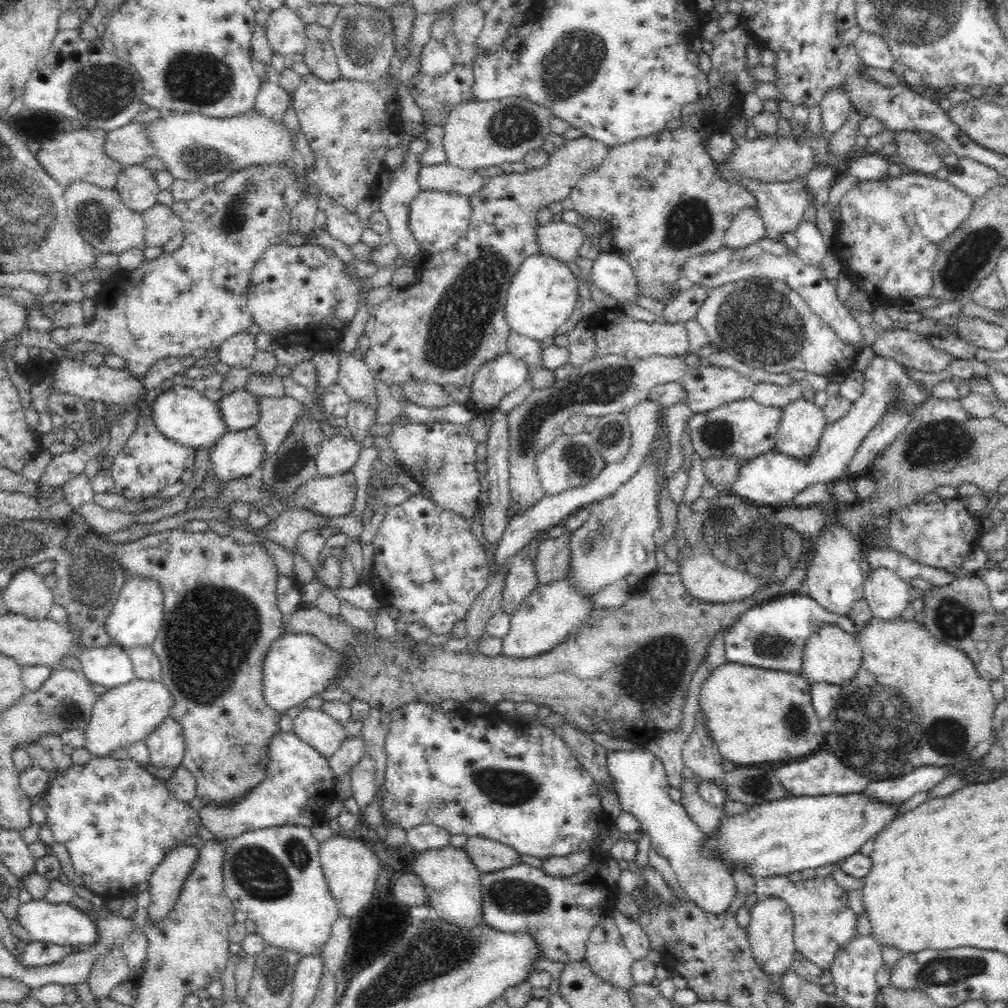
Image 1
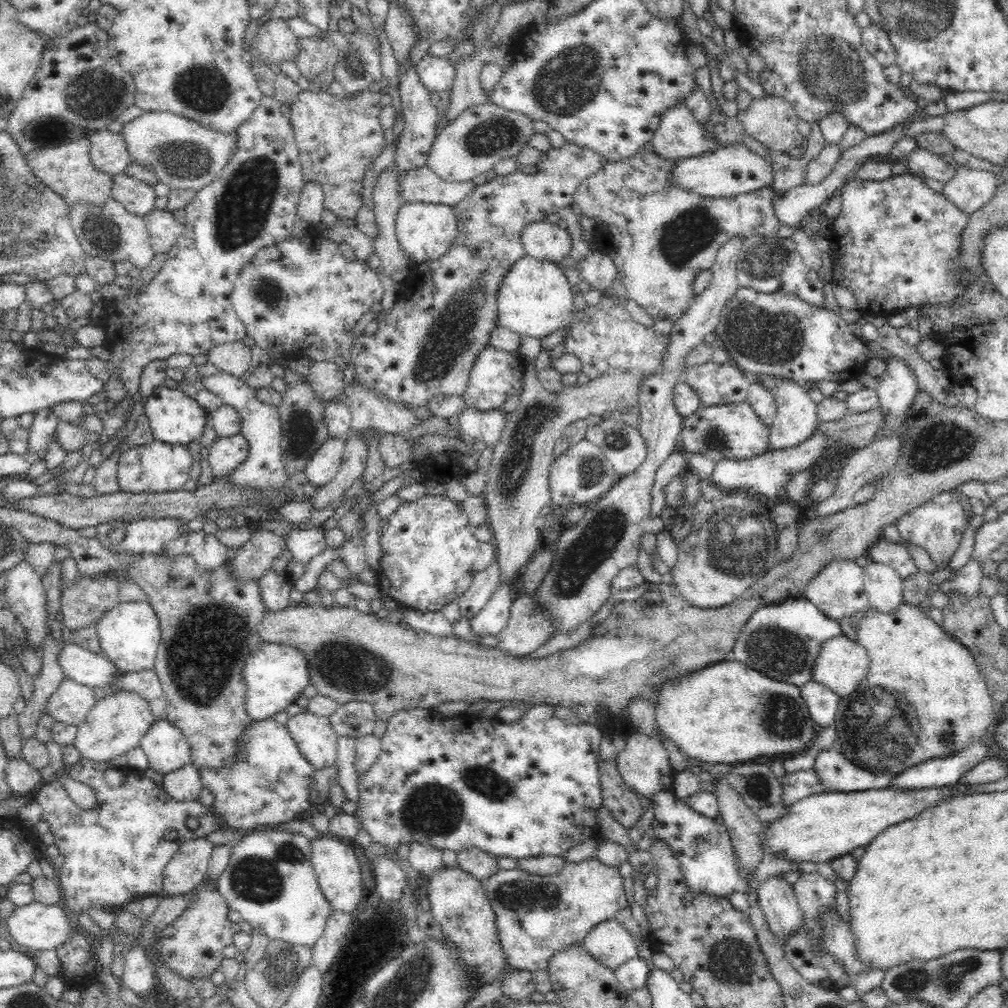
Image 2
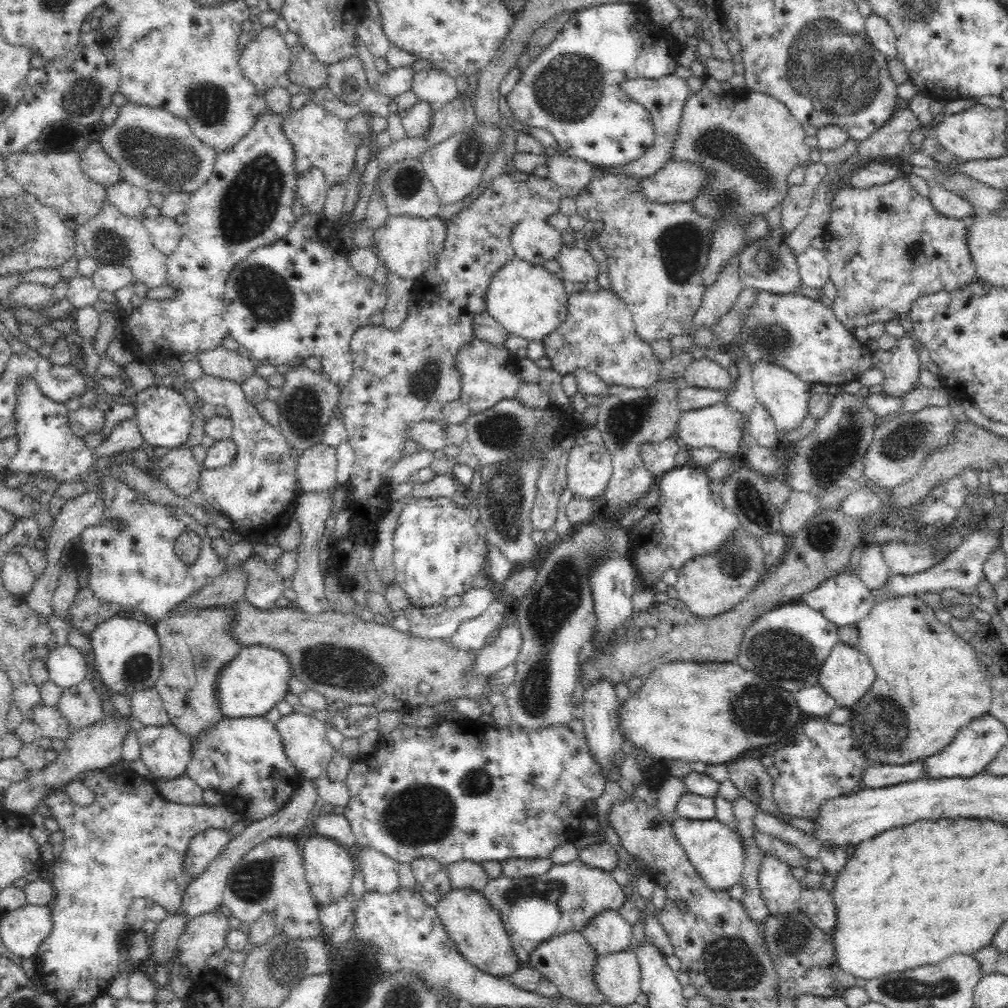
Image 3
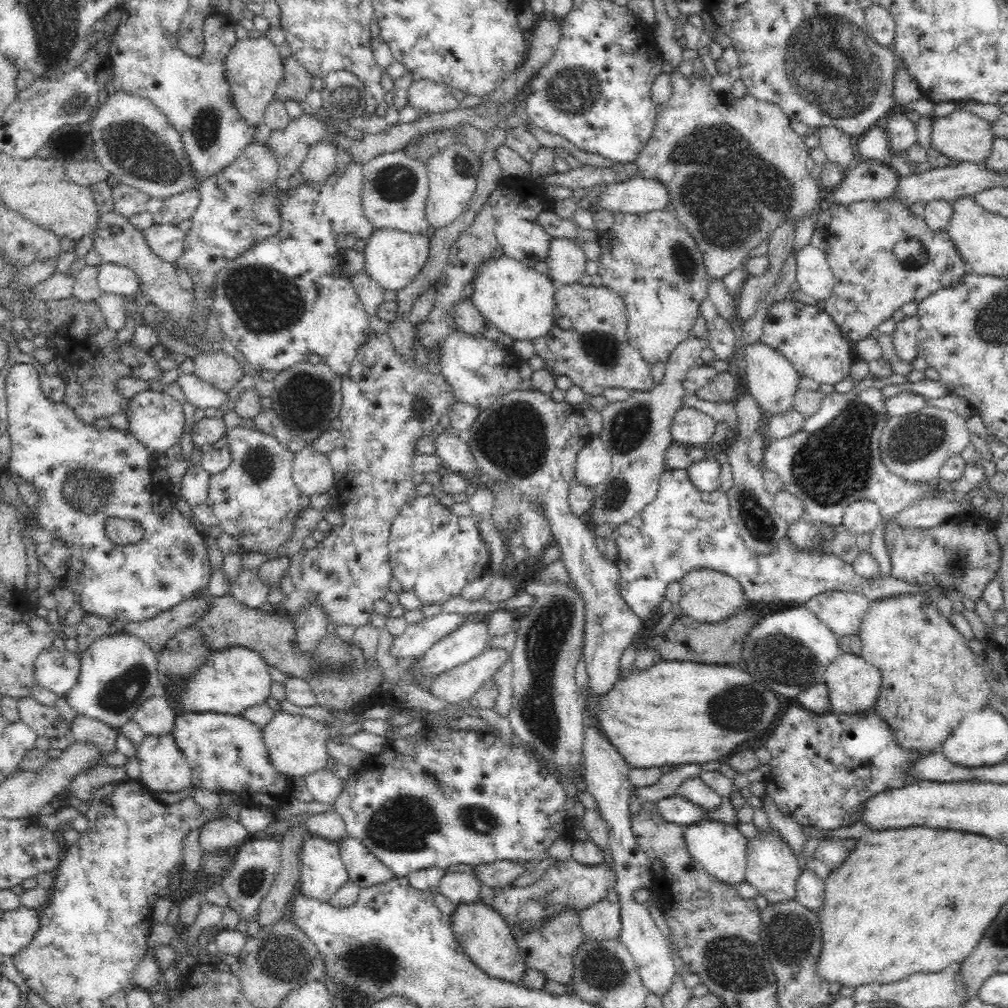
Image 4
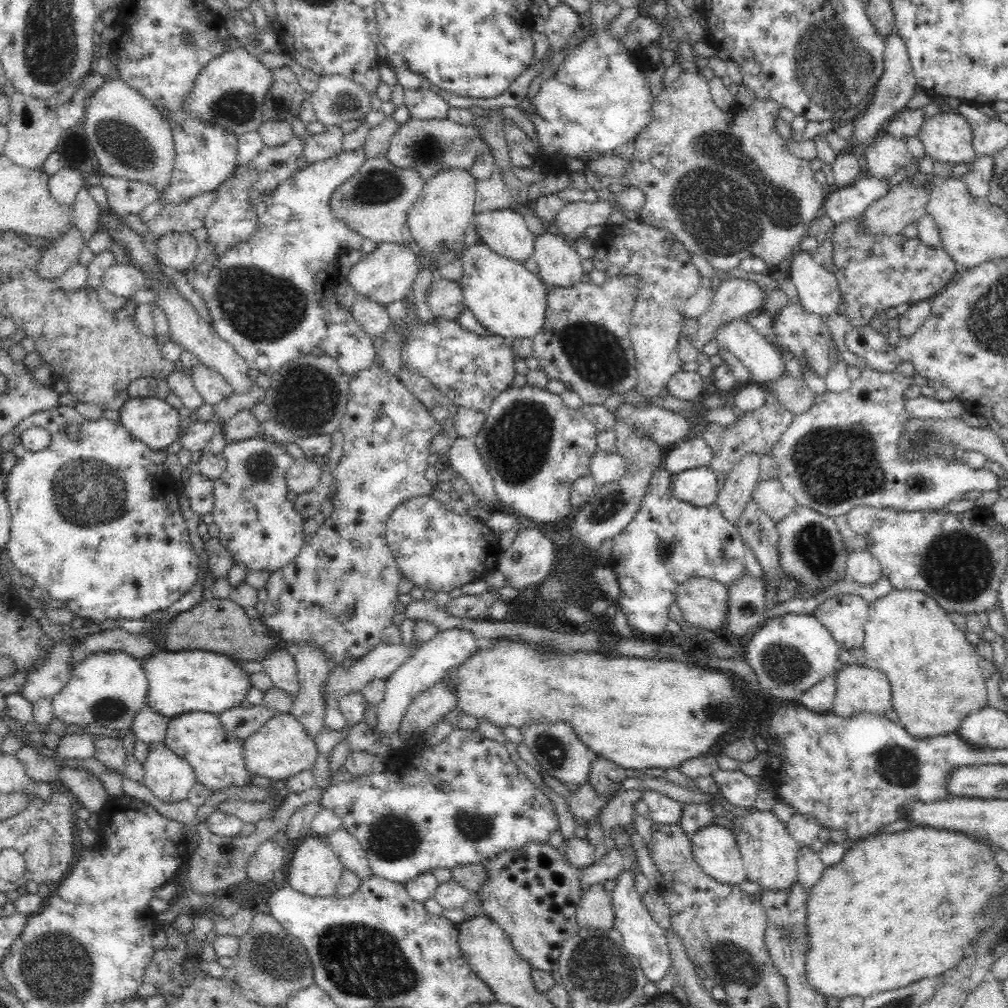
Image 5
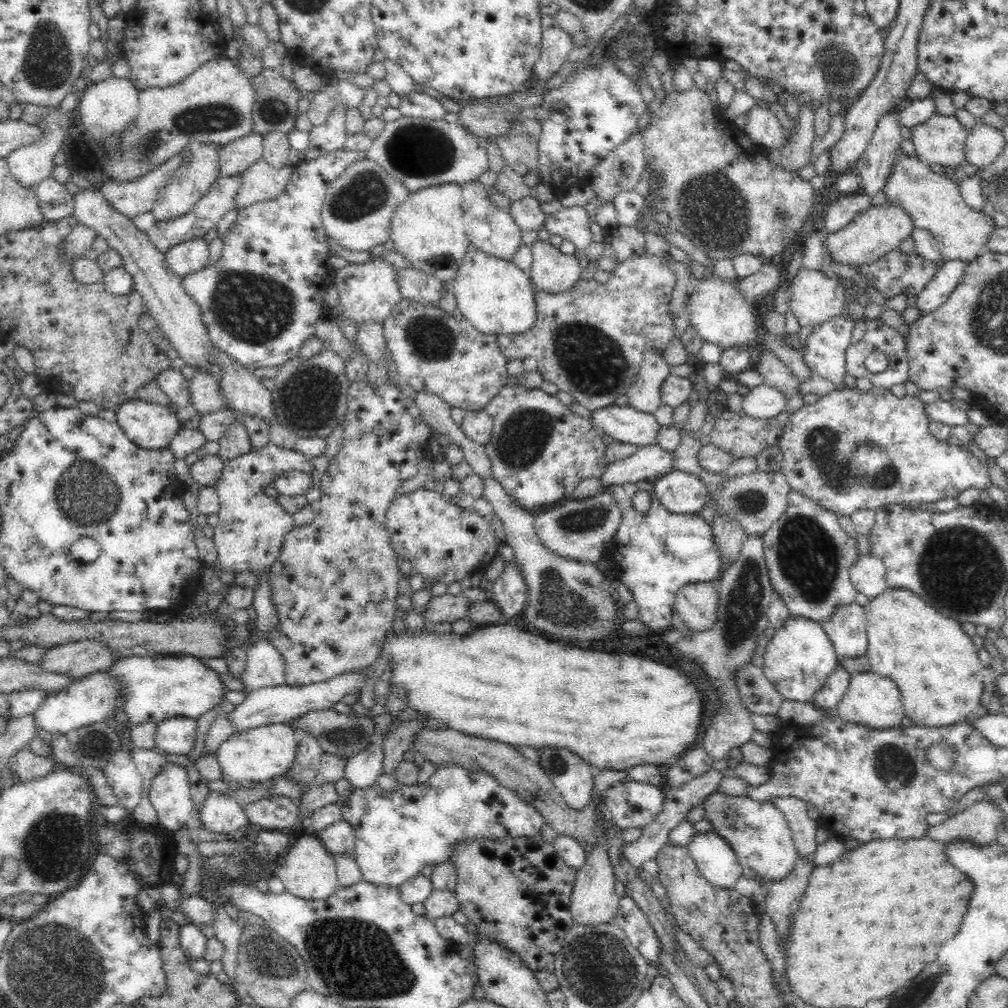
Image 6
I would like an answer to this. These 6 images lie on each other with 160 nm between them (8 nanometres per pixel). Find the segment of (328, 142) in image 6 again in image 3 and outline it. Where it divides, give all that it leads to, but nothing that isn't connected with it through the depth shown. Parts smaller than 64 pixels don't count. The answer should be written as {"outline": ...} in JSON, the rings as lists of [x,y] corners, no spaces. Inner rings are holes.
{"outline":[[[310,166],[297,177],[297,195],[302,200],[305,210],[313,214],[323,210],[328,189],[326,175],[315,166]]]}

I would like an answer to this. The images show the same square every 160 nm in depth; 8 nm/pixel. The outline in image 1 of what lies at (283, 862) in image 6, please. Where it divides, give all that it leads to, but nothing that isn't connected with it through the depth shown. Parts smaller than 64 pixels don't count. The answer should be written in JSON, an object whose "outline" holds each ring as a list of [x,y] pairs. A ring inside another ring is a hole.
{"outline":[[[335,836],[320,844],[319,860],[328,889],[337,903],[340,915],[351,920],[352,916],[356,916],[374,896],[374,884],[380,870],[376,854],[362,841]]]}

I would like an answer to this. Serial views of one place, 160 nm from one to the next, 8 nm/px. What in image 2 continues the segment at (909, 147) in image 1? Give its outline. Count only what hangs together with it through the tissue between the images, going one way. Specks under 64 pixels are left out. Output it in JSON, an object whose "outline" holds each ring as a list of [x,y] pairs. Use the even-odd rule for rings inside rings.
{"outline":[[[922,147],[911,152],[906,165],[908,173],[923,178],[932,178],[944,185],[957,175],[958,168],[956,164],[943,162],[937,154]]]}

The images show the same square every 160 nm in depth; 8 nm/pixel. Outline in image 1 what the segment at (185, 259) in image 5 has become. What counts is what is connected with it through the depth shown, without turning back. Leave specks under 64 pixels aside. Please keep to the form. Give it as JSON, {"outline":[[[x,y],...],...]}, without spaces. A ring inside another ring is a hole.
{"outline":[[[156,203],[141,213],[145,222],[145,246],[162,248],[183,230],[183,222],[179,215],[162,203]]]}

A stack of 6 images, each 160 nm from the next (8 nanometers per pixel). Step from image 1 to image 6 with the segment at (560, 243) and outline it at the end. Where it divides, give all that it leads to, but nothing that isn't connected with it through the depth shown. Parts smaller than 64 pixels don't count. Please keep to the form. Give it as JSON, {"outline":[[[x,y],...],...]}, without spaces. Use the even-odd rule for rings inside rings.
{"outline":[[[479,180],[460,185],[460,201],[462,201],[463,229],[470,244],[482,252],[509,260],[522,245],[522,231],[514,224],[509,211],[494,204],[489,197],[490,187],[484,186]]]}

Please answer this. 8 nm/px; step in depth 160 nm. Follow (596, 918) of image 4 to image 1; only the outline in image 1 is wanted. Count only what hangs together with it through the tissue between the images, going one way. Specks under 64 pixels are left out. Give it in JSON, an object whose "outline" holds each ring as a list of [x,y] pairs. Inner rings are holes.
{"outline":[[[609,913],[590,931],[588,940],[586,941],[584,959],[590,964],[591,969],[606,982],[618,988],[625,988],[626,990],[629,990],[629,988],[634,985],[632,971],[630,970],[632,970],[632,964],[635,958],[625,947],[624,939],[622,939],[622,935]]]}

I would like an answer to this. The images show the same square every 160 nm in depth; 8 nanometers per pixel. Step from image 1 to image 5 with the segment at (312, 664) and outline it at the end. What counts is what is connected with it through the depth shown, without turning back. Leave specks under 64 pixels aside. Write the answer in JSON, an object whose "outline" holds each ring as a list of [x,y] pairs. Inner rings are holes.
{"outline":[[[204,650],[158,651],[140,659],[140,667],[148,679],[148,692],[144,705],[162,716],[175,717],[186,712],[218,714],[234,708],[250,690],[248,673],[242,671],[238,661],[224,654]]]}

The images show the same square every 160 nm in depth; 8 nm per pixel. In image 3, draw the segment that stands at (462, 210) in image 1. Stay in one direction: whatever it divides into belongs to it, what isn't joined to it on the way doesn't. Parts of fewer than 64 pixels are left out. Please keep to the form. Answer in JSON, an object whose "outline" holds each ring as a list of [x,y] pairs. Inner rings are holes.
{"outline":[[[391,216],[372,234],[372,245],[378,262],[402,280],[416,282],[422,273],[437,261],[442,252],[446,238],[447,222],[436,217],[422,219],[420,217]]]}

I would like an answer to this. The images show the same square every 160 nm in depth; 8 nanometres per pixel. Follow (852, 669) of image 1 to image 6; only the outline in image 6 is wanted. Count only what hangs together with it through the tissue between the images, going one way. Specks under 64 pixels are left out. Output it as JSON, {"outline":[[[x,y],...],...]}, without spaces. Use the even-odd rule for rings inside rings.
{"outline":[[[872,671],[851,674],[849,689],[844,693],[836,709],[844,722],[868,727],[870,730],[899,727],[905,717],[898,685],[894,680]]]}

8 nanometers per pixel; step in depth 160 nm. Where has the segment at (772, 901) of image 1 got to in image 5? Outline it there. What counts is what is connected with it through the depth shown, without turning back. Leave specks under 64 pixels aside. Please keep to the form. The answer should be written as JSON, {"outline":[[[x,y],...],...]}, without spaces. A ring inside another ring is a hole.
{"outline":[[[752,810],[746,816],[734,816],[734,834],[741,858],[747,870],[747,880],[759,884],[763,890],[790,888],[798,881],[797,860],[800,857],[798,842],[788,833],[785,822],[780,821],[772,811]]]}

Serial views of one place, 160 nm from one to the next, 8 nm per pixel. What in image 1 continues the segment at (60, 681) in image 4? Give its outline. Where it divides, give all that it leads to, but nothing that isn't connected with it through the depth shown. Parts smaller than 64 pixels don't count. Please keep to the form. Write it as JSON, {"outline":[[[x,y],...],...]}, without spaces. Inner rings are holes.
{"outline":[[[116,645],[85,648],[74,657],[80,662],[80,674],[97,688],[111,689],[134,679],[128,653]]]}

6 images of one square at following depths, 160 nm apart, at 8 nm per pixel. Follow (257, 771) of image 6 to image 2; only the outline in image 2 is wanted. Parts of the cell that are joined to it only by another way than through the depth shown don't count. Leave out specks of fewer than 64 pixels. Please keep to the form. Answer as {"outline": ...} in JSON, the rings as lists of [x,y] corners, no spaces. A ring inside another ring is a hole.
{"outline":[[[302,710],[301,713],[289,715],[285,725],[298,751],[315,770],[335,763],[338,736],[327,717]]]}

